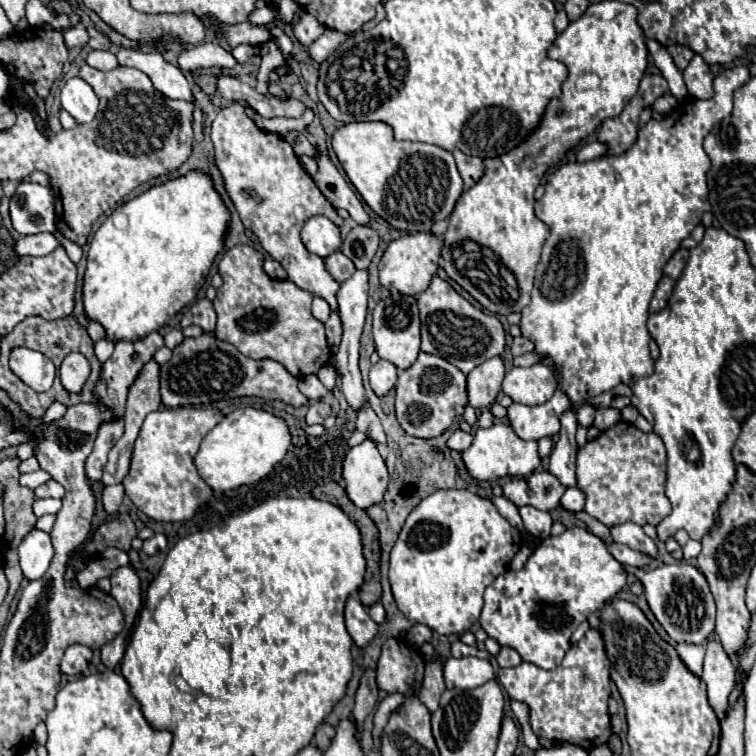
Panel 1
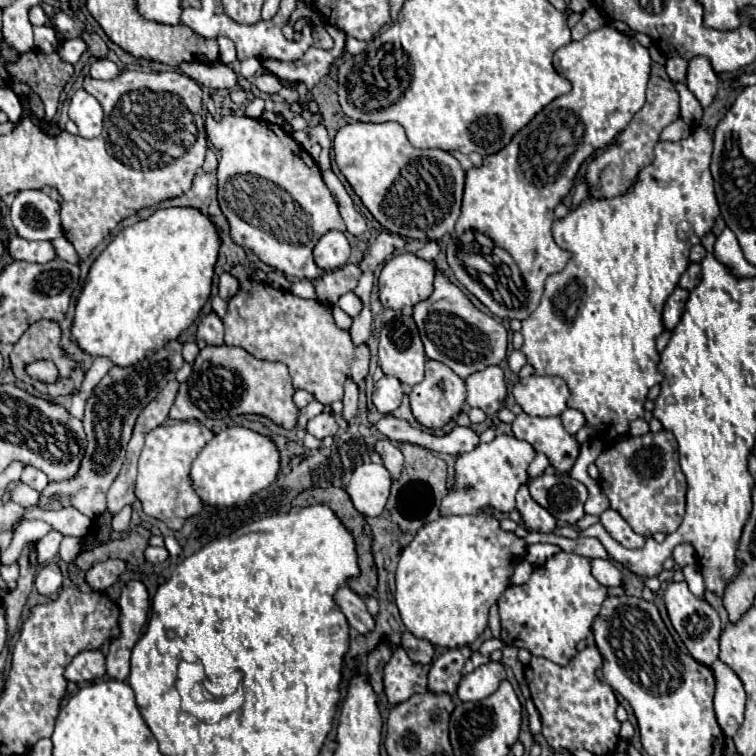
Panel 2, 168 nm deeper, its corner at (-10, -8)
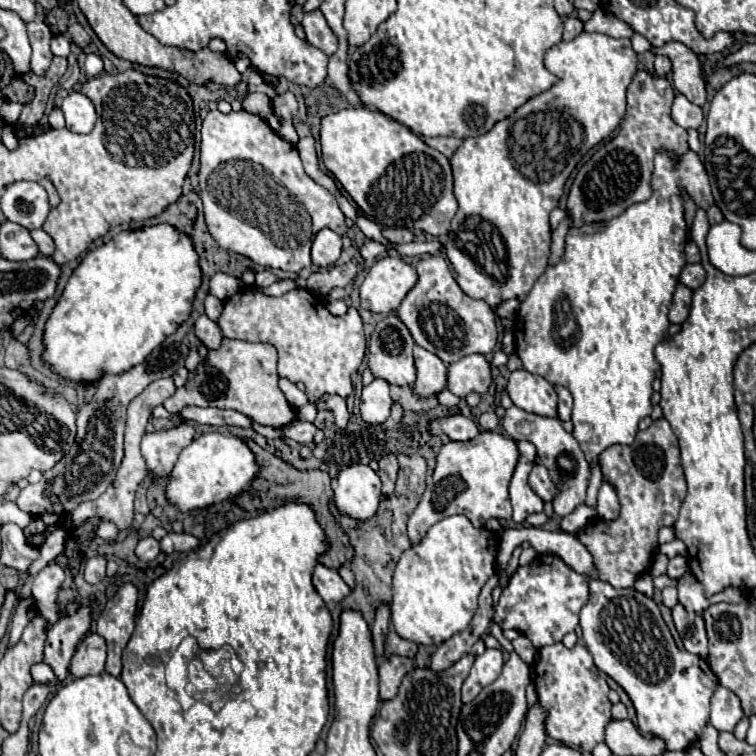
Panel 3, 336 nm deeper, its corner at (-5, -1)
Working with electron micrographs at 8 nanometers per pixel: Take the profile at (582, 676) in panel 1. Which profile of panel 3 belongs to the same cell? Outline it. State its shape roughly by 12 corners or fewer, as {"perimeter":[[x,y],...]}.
{"perimeter":[[562,642],[534,662],[550,738],[588,752],[612,720],[592,654]]}

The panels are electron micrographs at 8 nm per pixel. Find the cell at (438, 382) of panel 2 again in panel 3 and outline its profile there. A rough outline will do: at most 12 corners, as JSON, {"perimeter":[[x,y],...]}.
{"perimeter":[[414,346],[414,392],[436,396],[446,388],[446,364]]}

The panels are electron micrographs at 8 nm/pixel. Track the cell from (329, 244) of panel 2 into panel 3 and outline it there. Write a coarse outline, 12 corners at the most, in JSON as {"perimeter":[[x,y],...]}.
{"perimeter":[[320,230],[312,242],[312,264],[332,266],[340,258],[342,238]]}

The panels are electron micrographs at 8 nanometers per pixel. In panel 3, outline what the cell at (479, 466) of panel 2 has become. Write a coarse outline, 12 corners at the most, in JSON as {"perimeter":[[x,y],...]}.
{"perimeter":[[512,438],[448,442],[408,520],[418,544],[442,518],[512,518]]}

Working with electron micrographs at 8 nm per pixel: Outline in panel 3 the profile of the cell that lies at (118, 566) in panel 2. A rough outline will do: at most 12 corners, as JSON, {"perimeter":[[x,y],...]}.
{"perimeter":[[90,558],[84,580],[98,584],[106,576],[106,558]]}

